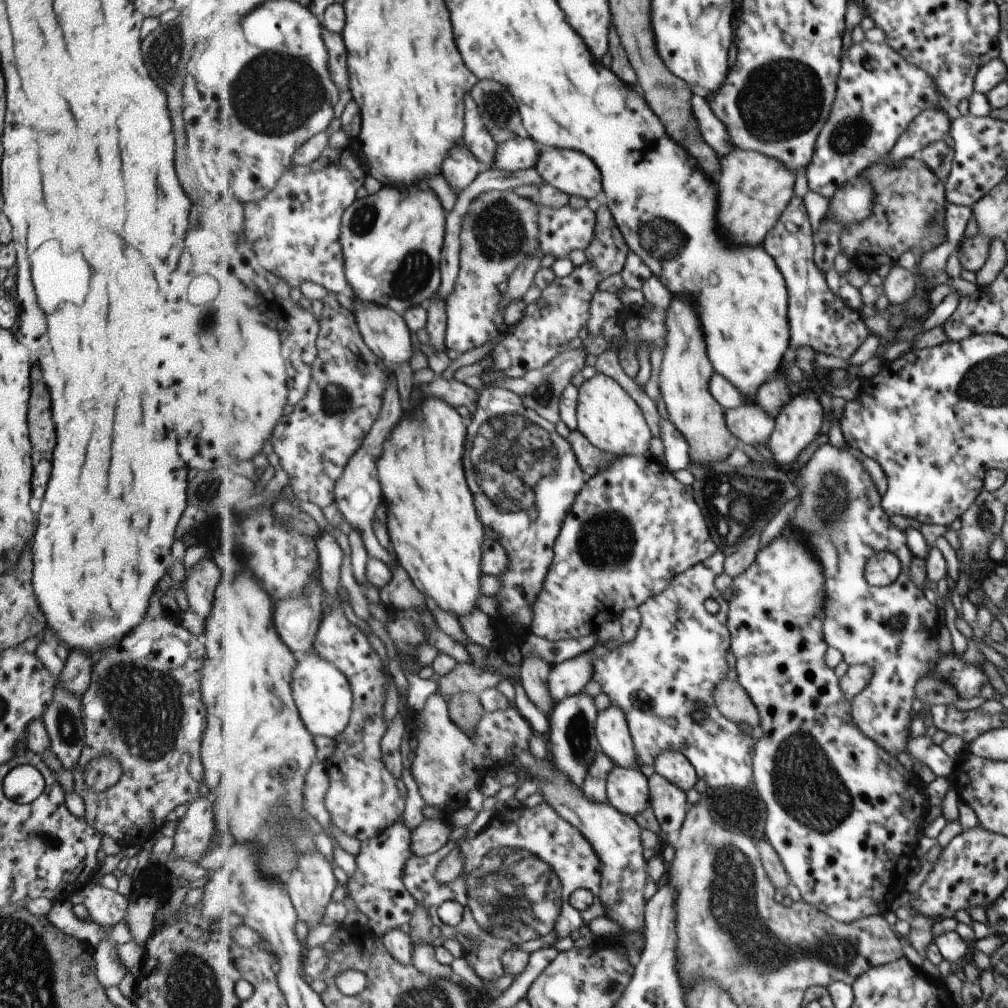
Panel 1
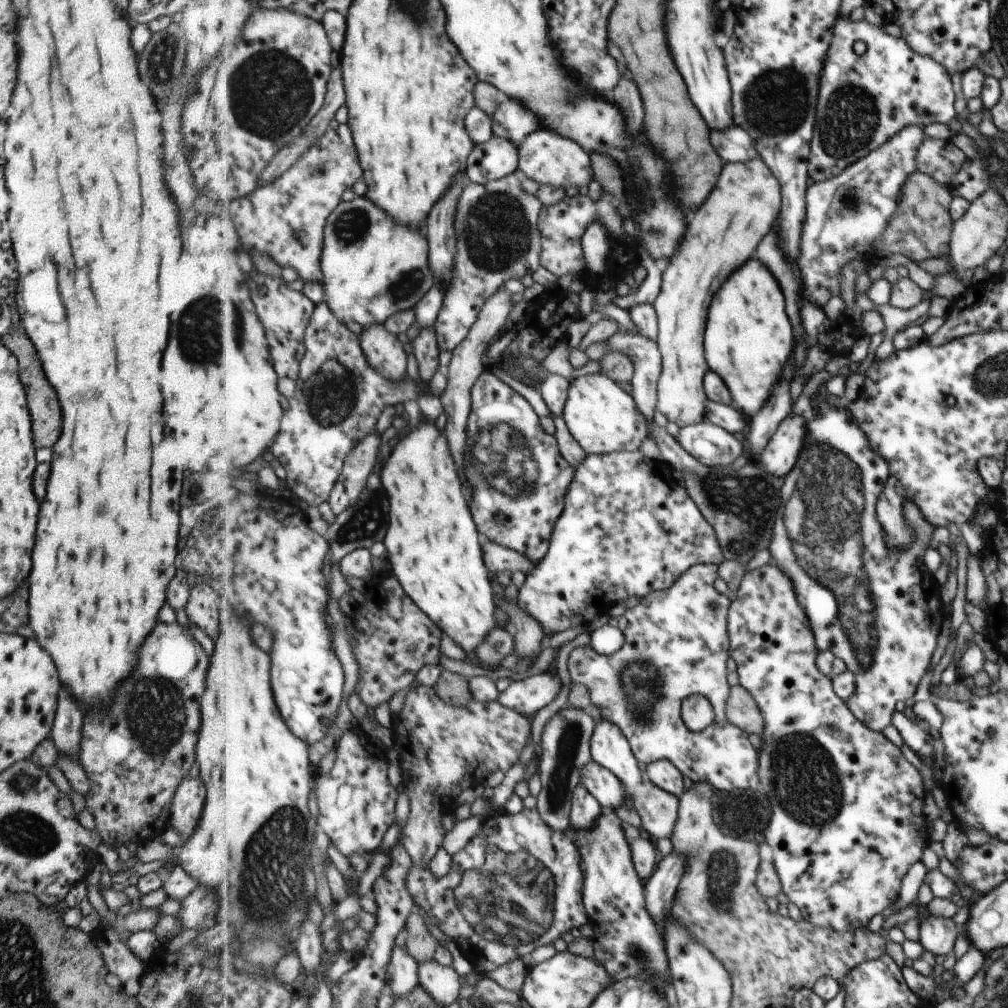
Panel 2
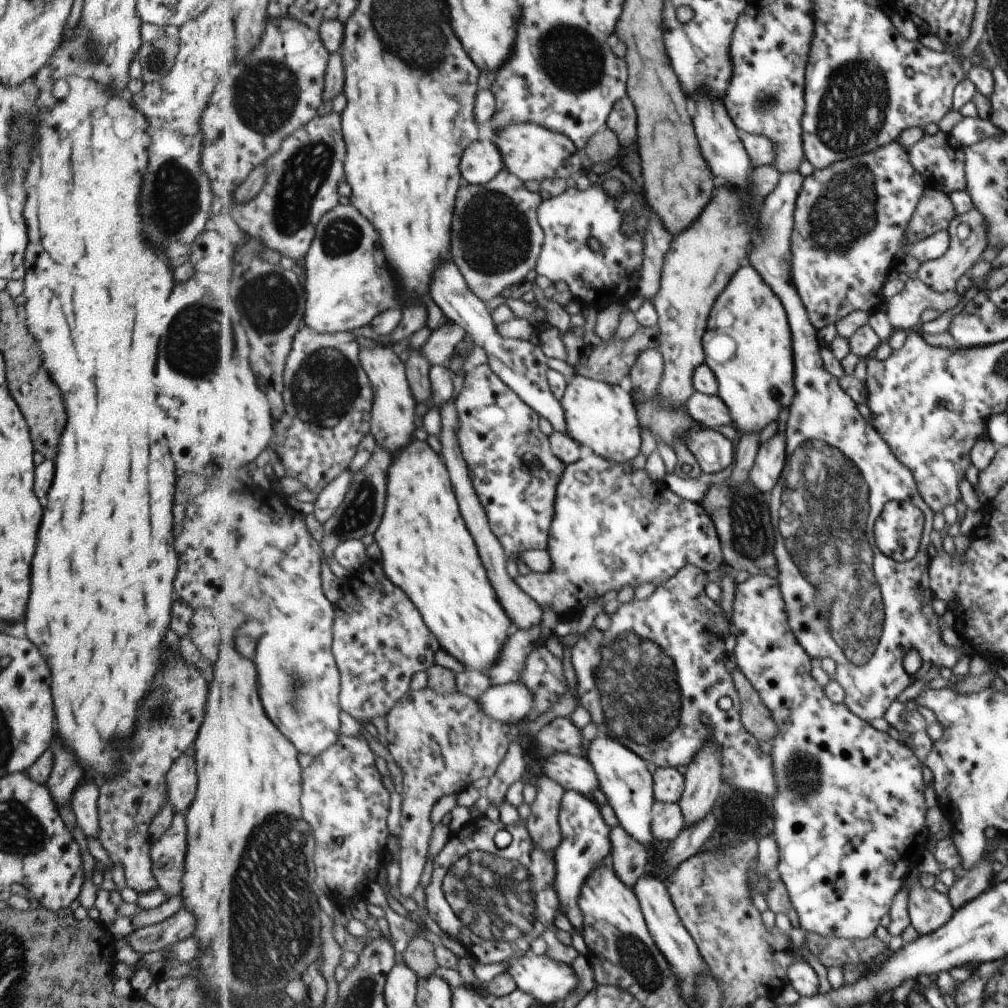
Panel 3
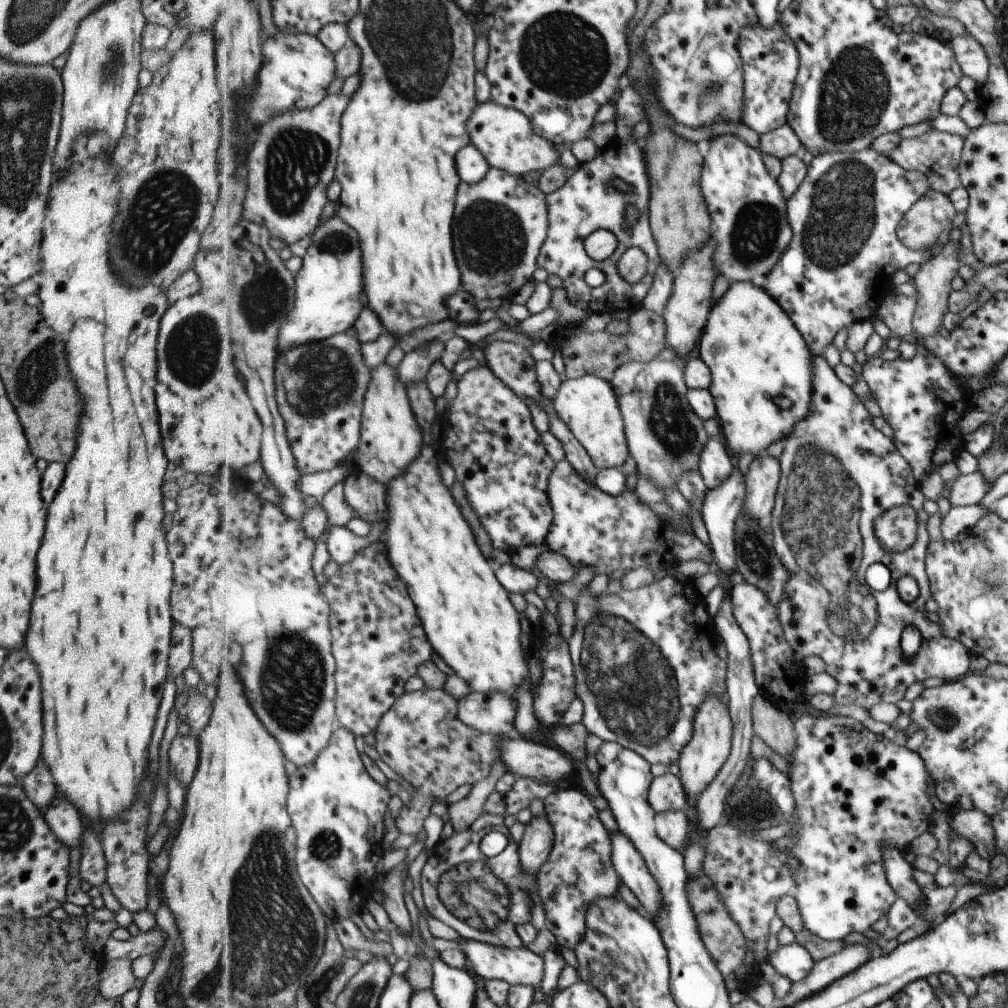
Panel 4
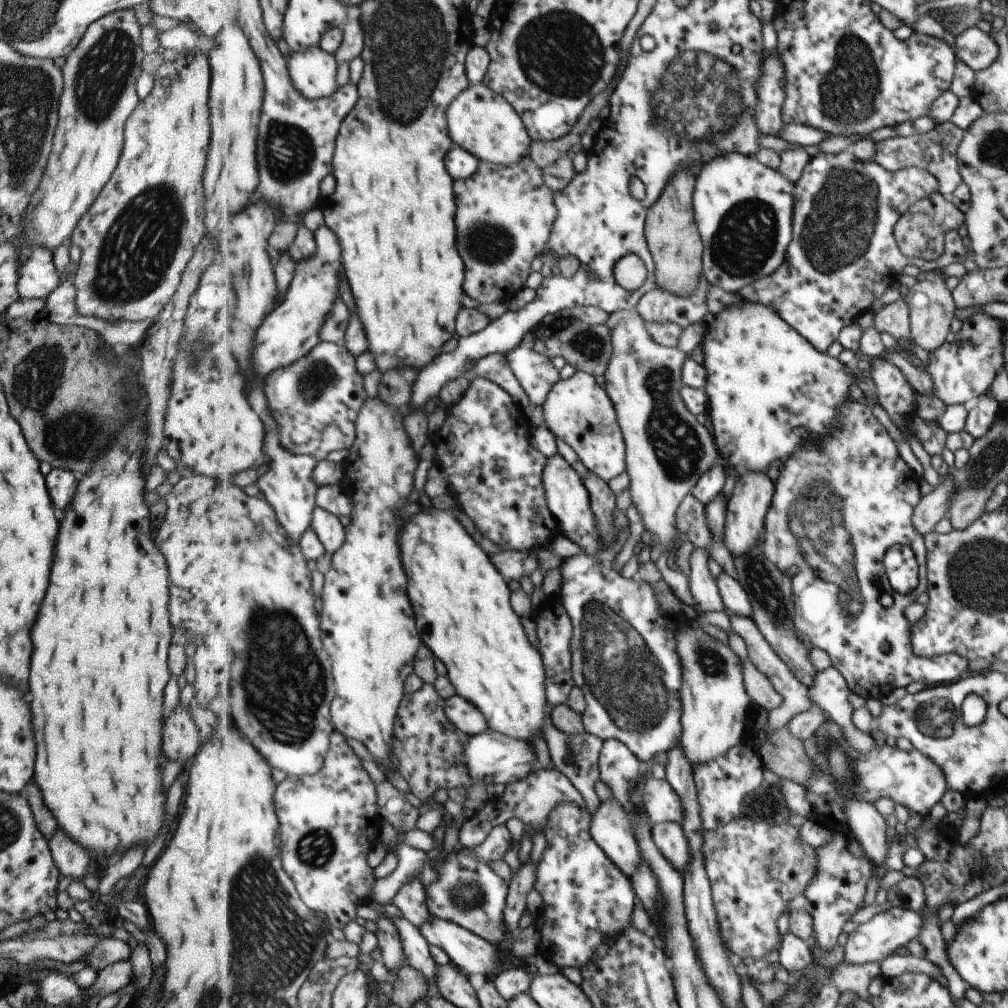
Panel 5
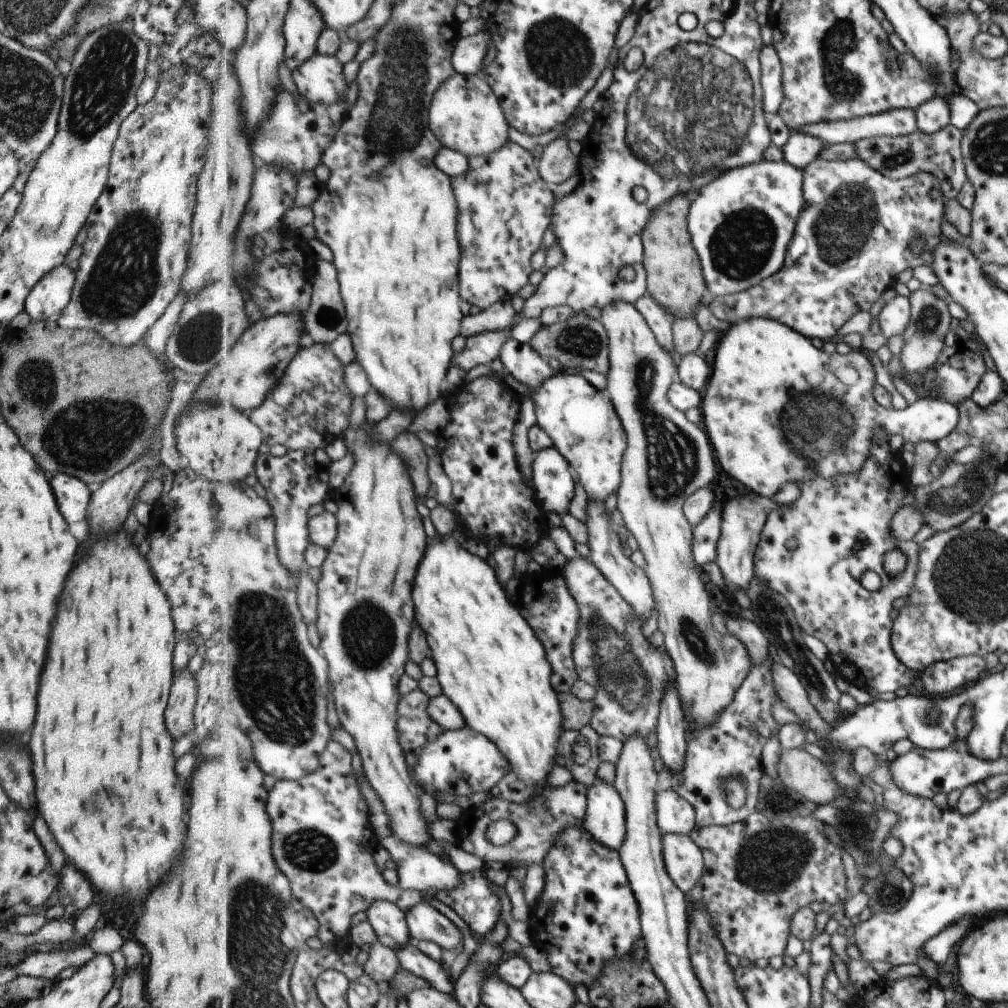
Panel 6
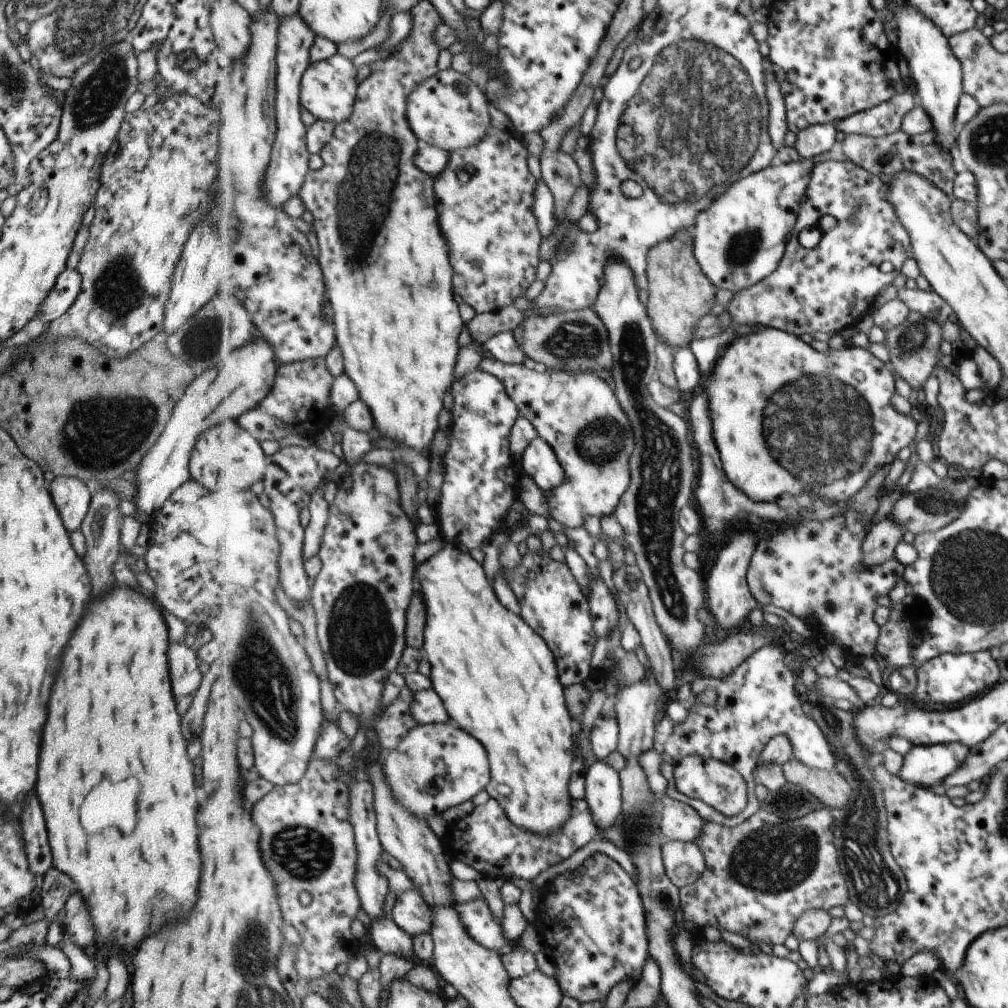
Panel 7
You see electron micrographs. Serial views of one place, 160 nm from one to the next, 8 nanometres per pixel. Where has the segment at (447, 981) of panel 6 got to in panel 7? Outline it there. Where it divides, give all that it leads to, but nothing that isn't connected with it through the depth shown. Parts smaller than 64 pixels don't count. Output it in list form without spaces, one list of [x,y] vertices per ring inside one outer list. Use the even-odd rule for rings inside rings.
[[[379,919],[376,921],[371,920],[369,926],[373,937],[373,946],[380,949],[385,955],[397,955],[403,958],[409,958],[413,961],[417,961],[417,964],[423,964],[424,962],[419,960],[414,949],[413,937],[404,931],[393,919]]]

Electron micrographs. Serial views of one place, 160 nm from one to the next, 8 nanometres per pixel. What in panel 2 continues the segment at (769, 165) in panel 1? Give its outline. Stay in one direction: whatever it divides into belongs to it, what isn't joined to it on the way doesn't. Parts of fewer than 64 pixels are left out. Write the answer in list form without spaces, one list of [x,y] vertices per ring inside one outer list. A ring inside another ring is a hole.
[[[761,156],[745,162],[726,162],[722,170],[717,190],[709,196],[709,202],[701,206],[699,214],[689,223],[687,234],[680,250],[672,261],[663,267],[661,294],[653,303],[658,314],[660,333],[658,345],[662,354],[662,373],[658,382],[658,408],[669,421],[680,427],[703,423],[708,414],[710,398],[704,387],[704,378],[710,369],[706,358],[705,335],[708,328],[709,306],[721,284],[745,264],[761,244],[761,240],[777,226],[783,206],[783,187],[780,179],[773,174]]]

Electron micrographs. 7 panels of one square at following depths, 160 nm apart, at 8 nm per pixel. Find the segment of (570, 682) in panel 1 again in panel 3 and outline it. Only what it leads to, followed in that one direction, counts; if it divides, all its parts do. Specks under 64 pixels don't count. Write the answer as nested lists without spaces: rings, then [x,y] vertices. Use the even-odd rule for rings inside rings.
[[[514,682],[493,685],[478,701],[490,717],[521,725],[526,722],[531,708],[534,708],[535,697],[525,683]]]

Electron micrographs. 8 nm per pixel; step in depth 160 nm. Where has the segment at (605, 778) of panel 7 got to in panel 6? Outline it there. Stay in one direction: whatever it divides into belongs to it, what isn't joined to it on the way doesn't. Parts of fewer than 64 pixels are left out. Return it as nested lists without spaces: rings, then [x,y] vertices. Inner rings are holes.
[[[597,779],[588,789],[588,811],[584,827],[597,842],[619,851],[628,836],[626,804],[613,784]]]

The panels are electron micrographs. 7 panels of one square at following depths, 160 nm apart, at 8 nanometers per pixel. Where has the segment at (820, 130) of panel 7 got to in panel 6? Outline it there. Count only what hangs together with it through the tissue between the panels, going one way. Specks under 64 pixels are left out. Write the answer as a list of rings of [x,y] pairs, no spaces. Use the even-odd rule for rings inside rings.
[[[793,132],[788,143],[782,148],[789,164],[804,169],[823,155],[823,141],[819,137],[801,132]]]

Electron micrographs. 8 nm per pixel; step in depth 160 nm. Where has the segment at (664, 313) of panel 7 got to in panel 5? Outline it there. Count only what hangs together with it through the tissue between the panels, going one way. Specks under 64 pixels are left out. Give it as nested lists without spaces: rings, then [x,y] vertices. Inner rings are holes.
[[[693,168],[677,174],[683,186],[669,186],[661,198],[648,210],[646,234],[648,245],[656,263],[656,279],[662,289],[686,296],[697,290],[699,278],[704,274],[704,242],[696,223],[694,194],[697,177]]]

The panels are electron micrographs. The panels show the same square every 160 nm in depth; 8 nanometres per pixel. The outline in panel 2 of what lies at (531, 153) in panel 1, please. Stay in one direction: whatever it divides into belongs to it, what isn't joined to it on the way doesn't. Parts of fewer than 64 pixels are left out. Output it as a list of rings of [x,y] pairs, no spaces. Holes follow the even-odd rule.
[[[493,137],[476,145],[467,161],[465,172],[473,183],[487,184],[502,179],[520,168],[520,150],[509,139]]]

